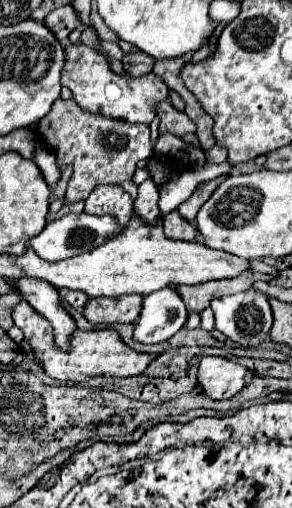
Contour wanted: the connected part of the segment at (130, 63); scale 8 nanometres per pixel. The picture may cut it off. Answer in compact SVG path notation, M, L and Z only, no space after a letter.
M133 51L129 55L123 57L123 69L131 75L143 75L149 73L153 69L153 59L149 59L147 55L143 55L143 51Z

